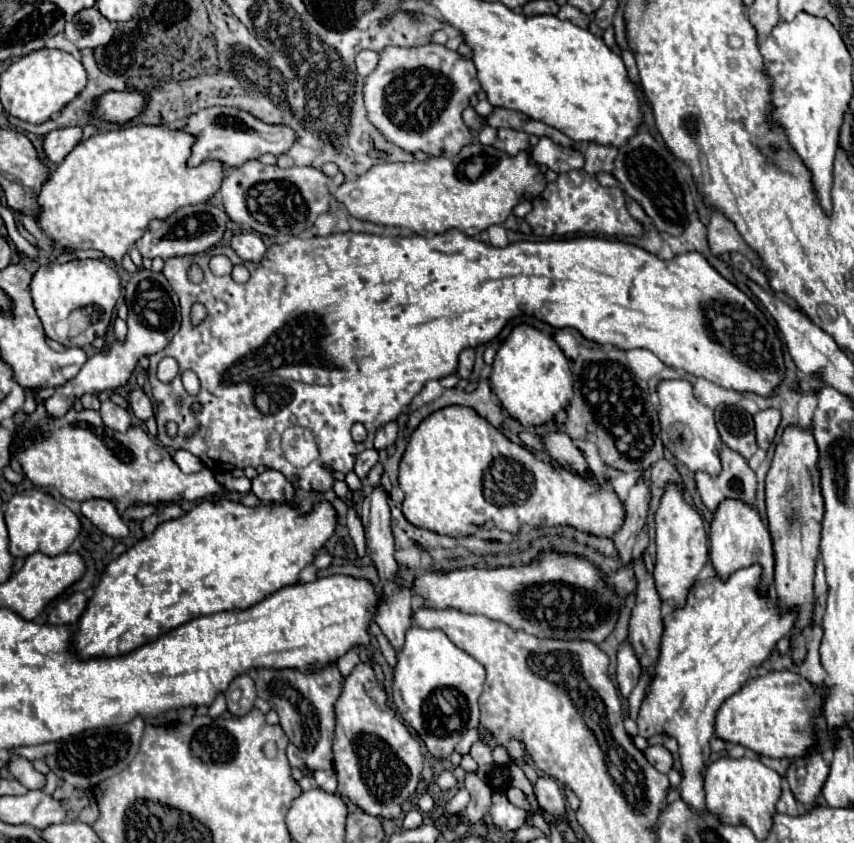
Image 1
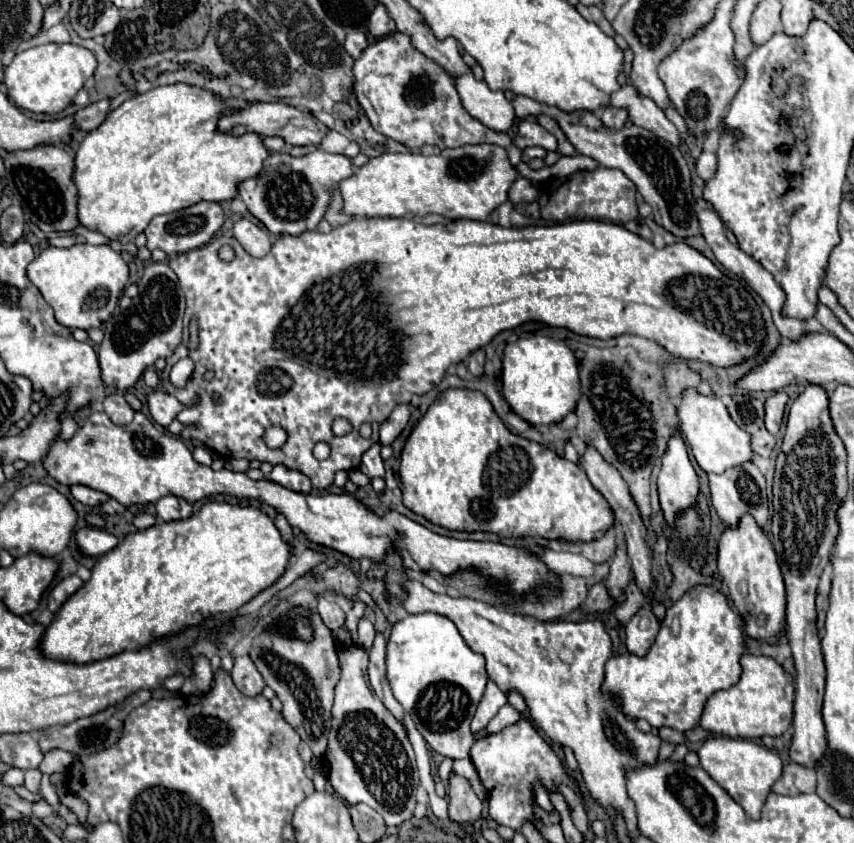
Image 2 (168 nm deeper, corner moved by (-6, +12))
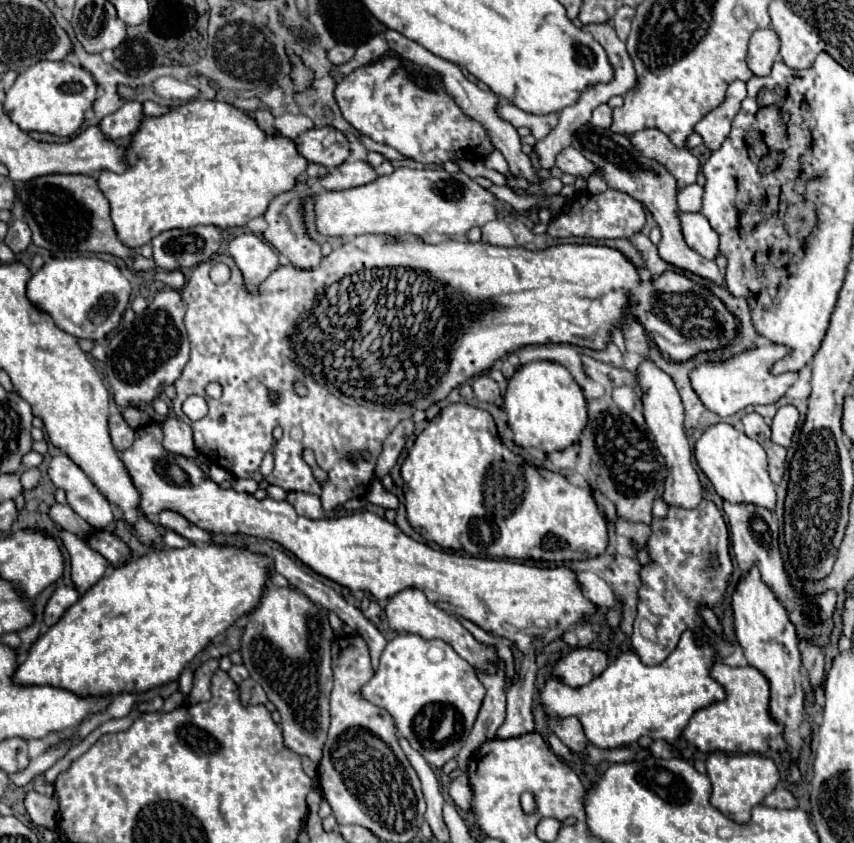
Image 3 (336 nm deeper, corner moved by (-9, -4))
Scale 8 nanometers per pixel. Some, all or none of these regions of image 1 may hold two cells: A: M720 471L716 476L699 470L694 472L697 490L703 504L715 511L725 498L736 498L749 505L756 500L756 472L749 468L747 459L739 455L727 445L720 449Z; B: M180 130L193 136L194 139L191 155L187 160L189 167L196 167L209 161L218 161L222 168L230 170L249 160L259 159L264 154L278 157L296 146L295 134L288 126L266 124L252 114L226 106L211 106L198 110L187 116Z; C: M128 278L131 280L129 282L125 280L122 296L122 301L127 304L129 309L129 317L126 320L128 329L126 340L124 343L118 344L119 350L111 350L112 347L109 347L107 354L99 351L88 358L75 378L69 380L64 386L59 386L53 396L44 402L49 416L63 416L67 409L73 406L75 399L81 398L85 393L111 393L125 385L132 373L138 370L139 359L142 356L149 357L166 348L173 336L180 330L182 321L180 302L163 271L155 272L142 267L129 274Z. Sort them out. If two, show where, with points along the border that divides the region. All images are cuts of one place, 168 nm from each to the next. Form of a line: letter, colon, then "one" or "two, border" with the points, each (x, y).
A: one
B: one
C: one

